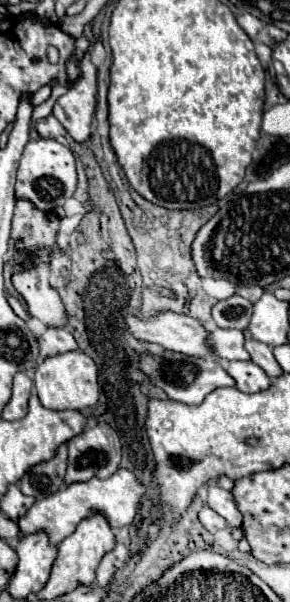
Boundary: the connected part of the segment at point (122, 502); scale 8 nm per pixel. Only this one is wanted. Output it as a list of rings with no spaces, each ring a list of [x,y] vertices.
[[[119,467],[109,479],[89,479],[85,483],[77,483],[77,485],[69,485],[65,489],[59,489],[55,495],[41,499],[33,505],[33,509],[29,509],[29,513],[25,517],[21,517],[19,529],[21,535],[29,535],[37,529],[45,529],[49,533],[49,539],[53,541],[53,545],[61,543],[67,535],[71,535],[79,521],[89,519],[93,515],[103,515],[107,519],[107,523],[111,525],[111,529],[121,529],[125,525],[131,525],[137,509],[141,509],[141,497],[145,495],[145,485],[135,477],[133,471]]]

